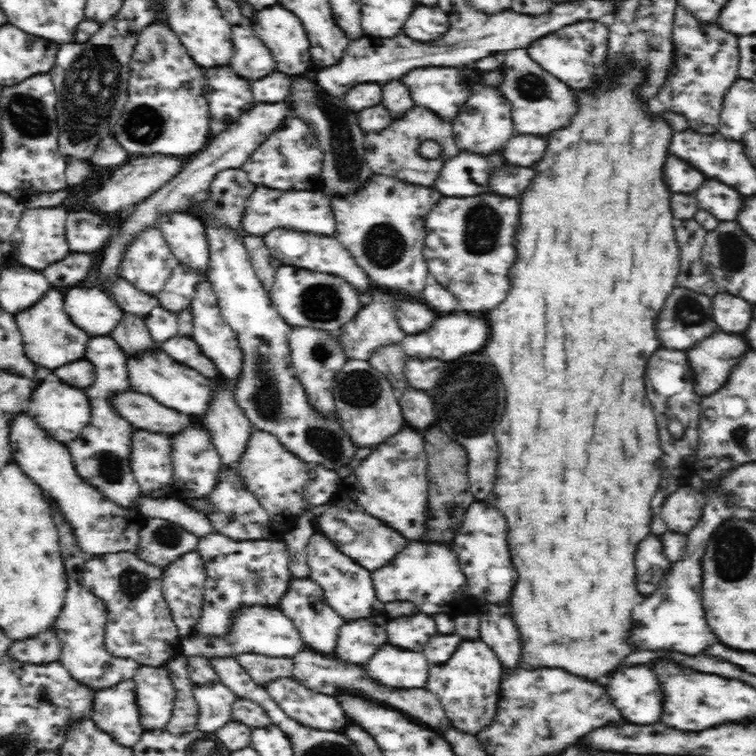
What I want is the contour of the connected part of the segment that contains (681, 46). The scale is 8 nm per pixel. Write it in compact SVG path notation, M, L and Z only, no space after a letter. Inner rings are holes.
M677 6L673 24L671 65L656 98L666 110L686 116L692 130L716 132L726 91L739 78L739 44L735 34L723 31L718 24L705 24Z

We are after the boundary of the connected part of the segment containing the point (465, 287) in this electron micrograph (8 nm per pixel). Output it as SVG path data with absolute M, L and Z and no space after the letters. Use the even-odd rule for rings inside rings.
M482 194L470 197L443 197L425 218L425 244L422 255L432 281L447 288L458 300L460 310L488 314L510 290L508 270L516 260L514 236L520 222L520 204L514 197Z

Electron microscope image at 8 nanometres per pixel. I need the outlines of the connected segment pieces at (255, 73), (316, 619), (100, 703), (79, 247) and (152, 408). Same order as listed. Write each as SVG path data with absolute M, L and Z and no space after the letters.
M236 25L231 28L234 56L230 58L232 70L246 80L256 80L268 76L276 70L276 62L270 50L256 38L252 27Z
M310 577L307 579L292 578L289 582L288 590L282 596L278 607L282 612L294 622L294 626L298 629L302 640L308 650L322 655L335 654L339 632L344 619L324 600L325 596L322 592L322 587L316 584Z
M133 680L120 682L114 688L97 690L89 719L118 744L128 748L134 746L145 730L141 727Z
M69 212L66 218L66 238L72 252L96 252L110 240L110 226L96 214Z
M122 392L115 394L114 408L125 417L136 429L146 429L150 432L163 433L174 436L182 428L190 424L190 416L180 414L173 408L166 408L166 405L158 403L153 396L142 396L139 392Z

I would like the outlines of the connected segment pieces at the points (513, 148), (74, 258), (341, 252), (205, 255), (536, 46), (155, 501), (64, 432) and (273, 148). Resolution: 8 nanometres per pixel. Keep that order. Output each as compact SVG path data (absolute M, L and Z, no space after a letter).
M516 134L505 142L503 146L505 161L516 166L532 166L538 162L544 154L546 140L538 138L536 135Z
M70 254L58 264L50 264L43 270L43 275L52 286L74 286L82 282L94 266L94 258L90 254Z
M278 228L264 235L263 240L271 256L278 258L282 265L342 277L345 281L349 281L358 292L365 293L374 286L367 272L355 263L354 257L347 251L347 248L338 243L336 238Z
M191 212L167 213L159 217L158 225L178 264L189 266L206 280L210 245L201 220Z
M582 21L570 24L566 28L560 28L554 34L548 34L536 42L532 42L530 56L542 64L542 68L562 82L566 82L575 91L592 86L594 76L604 72L604 60L607 60L608 52L608 32L598 21Z
M142 496L137 500L137 508L144 518L162 518L174 521L174 524L182 525L197 537L206 536L206 534L216 531L203 512L175 497L150 498Z
M50 376L40 384L38 390L33 390L33 394L34 396L30 399L28 415L48 432L50 438L67 446L75 438L78 438L84 426L88 426L92 410L90 410L86 394L82 390L60 382L56 376Z
M286 117L286 122L280 124L278 132L272 132L272 136L268 136L266 142L258 146L258 150L241 166L241 170L248 172L249 182L282 191L294 188L298 188L298 191L312 190L312 182L322 172L322 150L318 140L312 140L314 144L310 144L310 130L304 122L301 118Z

